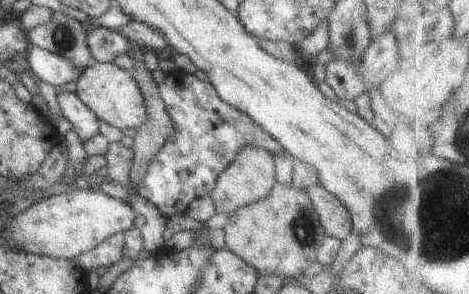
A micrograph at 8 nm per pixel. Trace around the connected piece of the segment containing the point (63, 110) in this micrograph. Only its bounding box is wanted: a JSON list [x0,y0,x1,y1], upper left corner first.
[56,91,98,143]

